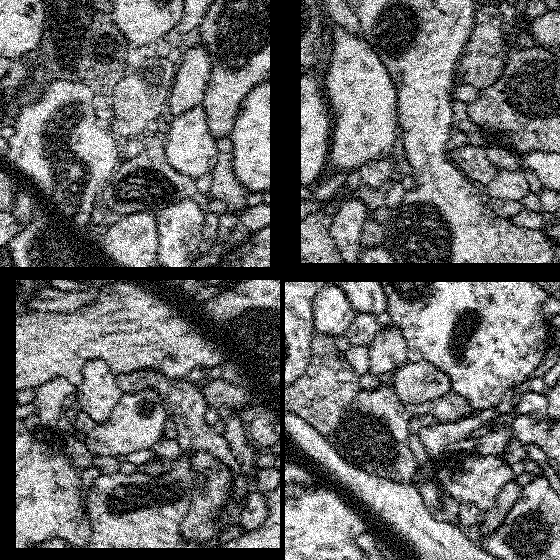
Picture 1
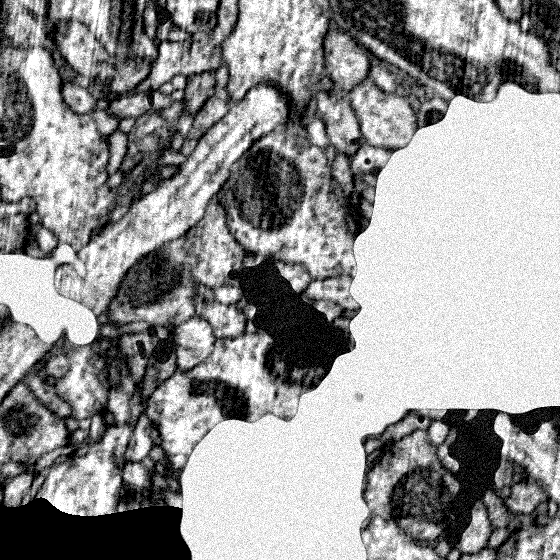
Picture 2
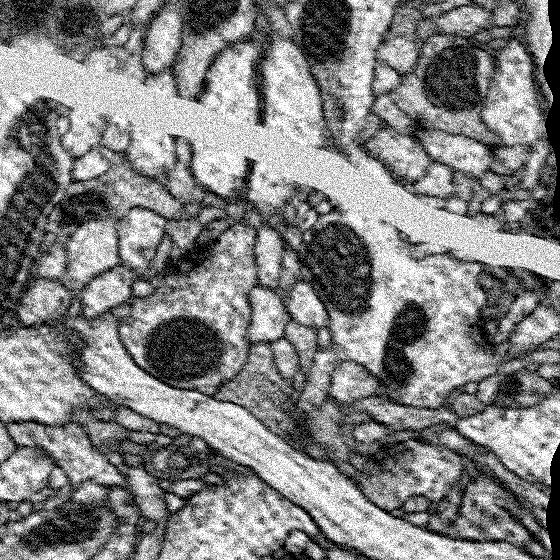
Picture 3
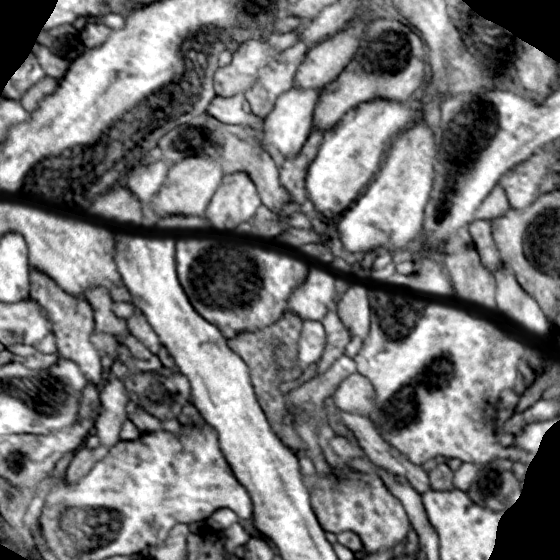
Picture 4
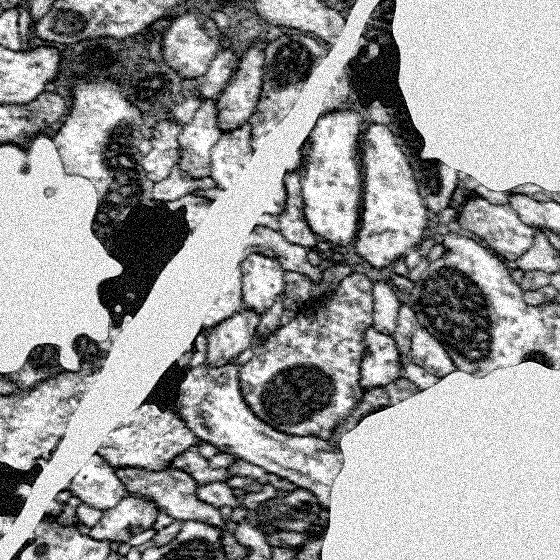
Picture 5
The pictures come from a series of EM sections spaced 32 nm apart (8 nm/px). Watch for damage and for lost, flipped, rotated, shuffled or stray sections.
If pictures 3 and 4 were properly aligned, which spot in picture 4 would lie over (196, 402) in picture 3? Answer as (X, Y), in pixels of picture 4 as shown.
(208, 338)

